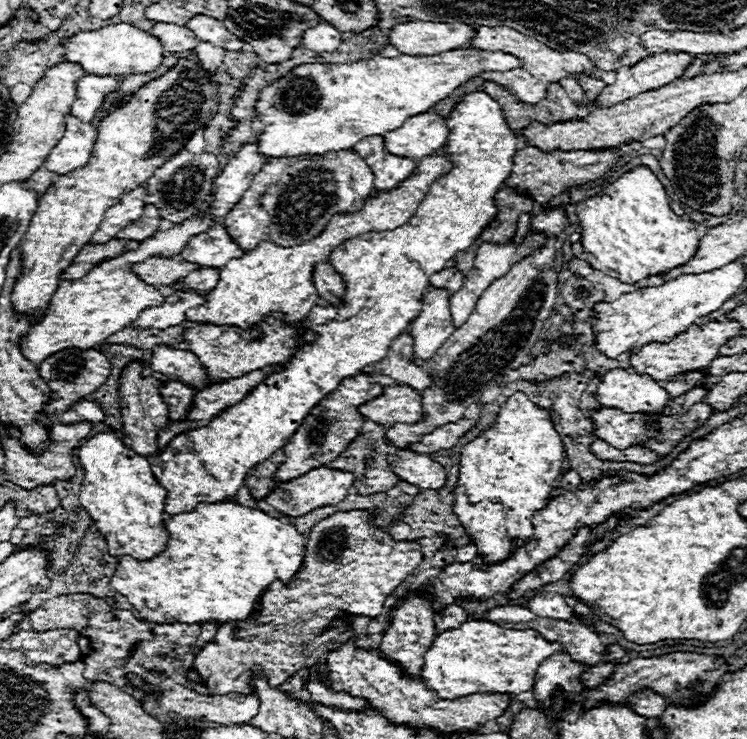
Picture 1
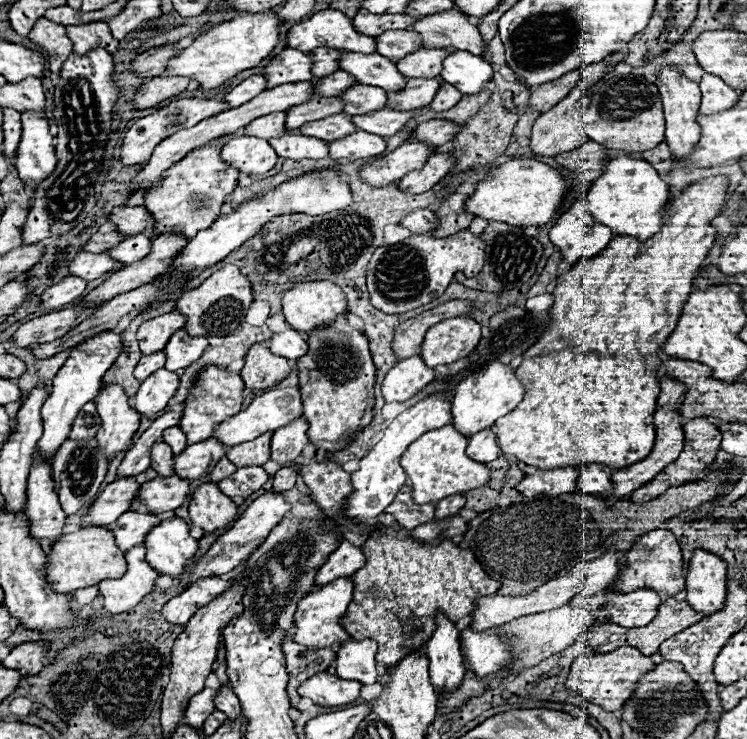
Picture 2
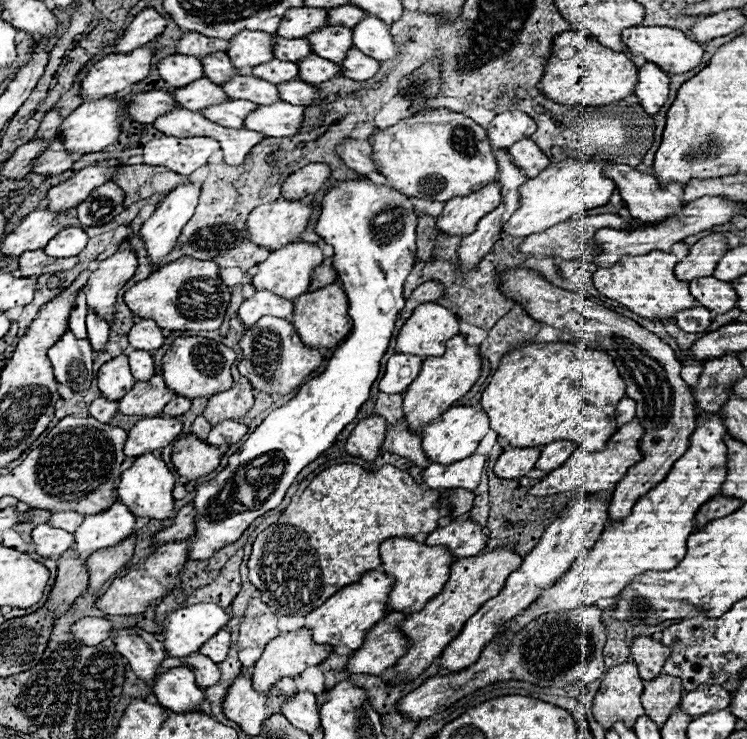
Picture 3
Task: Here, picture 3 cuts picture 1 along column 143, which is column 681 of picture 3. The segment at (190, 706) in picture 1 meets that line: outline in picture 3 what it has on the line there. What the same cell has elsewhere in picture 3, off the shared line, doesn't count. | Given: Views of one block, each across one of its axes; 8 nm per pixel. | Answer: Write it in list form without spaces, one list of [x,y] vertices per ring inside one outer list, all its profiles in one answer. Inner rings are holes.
[[[722,686],[698,688],[694,692],[688,692],[680,702],[682,710],[688,712],[690,716],[700,716],[714,710],[722,710],[728,704],[730,704],[730,692],[724,690]]]

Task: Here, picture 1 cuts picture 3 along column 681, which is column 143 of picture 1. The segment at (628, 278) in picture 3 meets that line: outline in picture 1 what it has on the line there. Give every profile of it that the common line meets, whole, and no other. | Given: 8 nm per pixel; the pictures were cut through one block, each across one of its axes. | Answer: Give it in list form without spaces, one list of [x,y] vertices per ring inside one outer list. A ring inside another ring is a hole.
[[[198,212],[192,218],[188,218],[180,224],[174,224],[168,230],[158,230],[156,236],[152,236],[152,240],[144,240],[144,244],[140,244],[138,250],[130,250],[130,252],[124,252],[122,256],[100,262],[84,278],[62,280],[58,284],[56,294],[50,300],[46,316],[40,322],[30,326],[28,334],[22,338],[20,350],[36,366],[42,360],[46,360],[48,356],[52,356],[54,352],[60,352],[64,348],[90,350],[98,342],[112,336],[114,332],[132,324],[140,316],[142,310],[164,304],[166,298],[158,292],[158,288],[142,282],[132,272],[132,266],[138,262],[144,262],[146,258],[152,258],[152,256],[166,256],[166,258],[178,256],[188,246],[188,240],[192,236],[206,232],[208,228],[212,228],[216,224],[222,224],[222,222],[214,220],[208,212]]]

